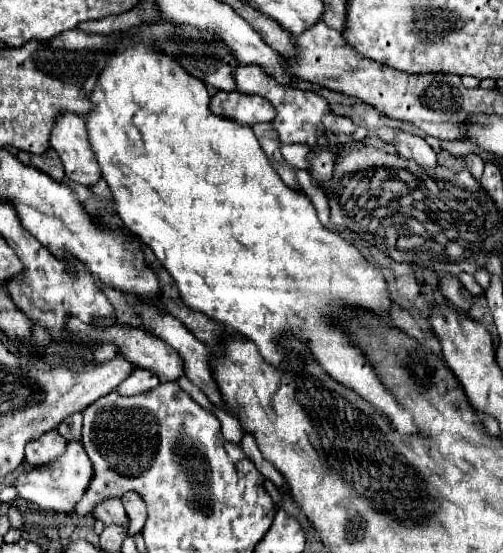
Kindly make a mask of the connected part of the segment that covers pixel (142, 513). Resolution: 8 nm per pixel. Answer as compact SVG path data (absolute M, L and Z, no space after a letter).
M127 491L123 497L121 497L123 505L125 505L125 511L131 519L131 533L139 533L145 525L145 517L147 517L147 509L145 509L145 501L141 495L137 495L135 491Z

